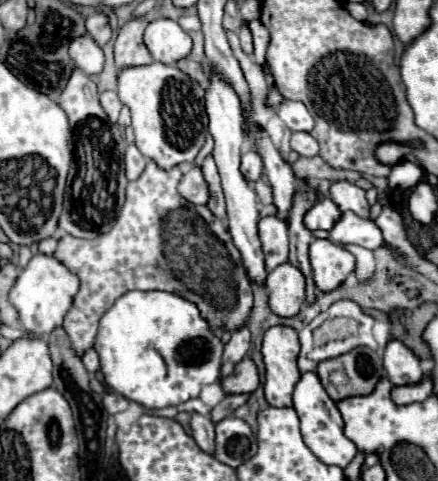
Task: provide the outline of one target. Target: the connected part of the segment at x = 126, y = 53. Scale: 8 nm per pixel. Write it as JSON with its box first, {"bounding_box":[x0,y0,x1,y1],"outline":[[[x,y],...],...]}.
{"bounding_box":[114,19,154,69],"outline":[[[132,19],[126,23],[116,39],[114,45],[114,57],[116,57],[116,67],[126,69],[126,67],[136,67],[136,65],[150,65],[154,57],[146,49],[142,41],[146,21],[144,19]]]}

